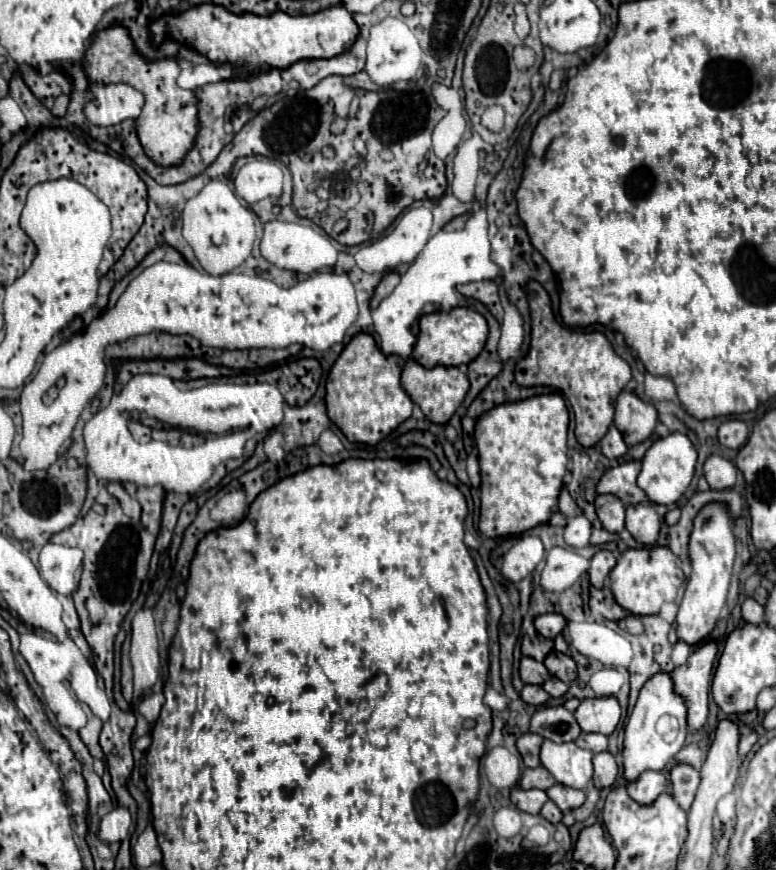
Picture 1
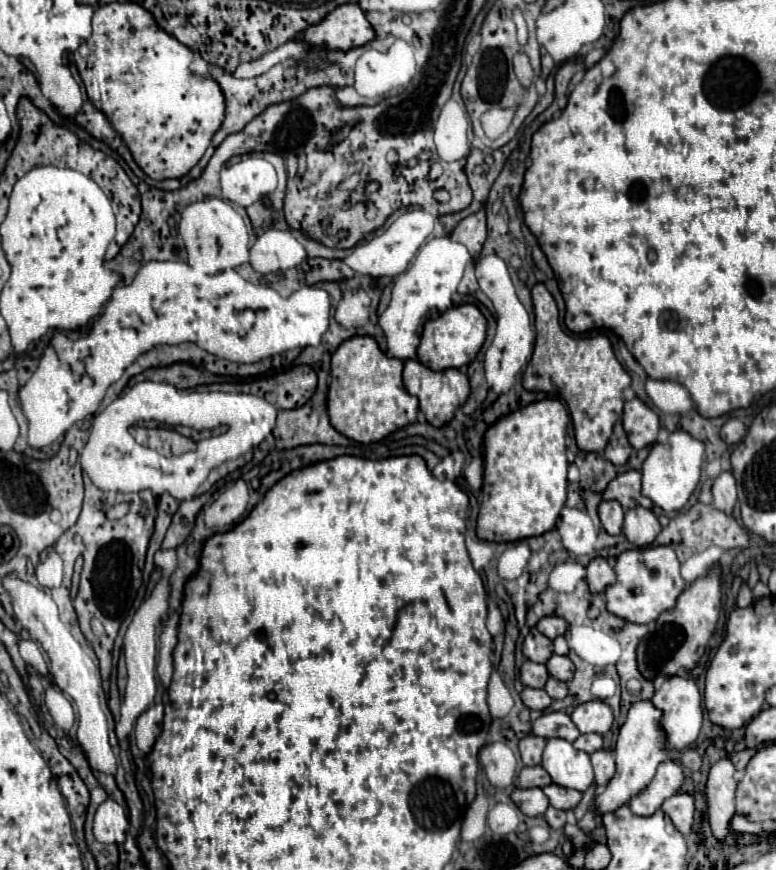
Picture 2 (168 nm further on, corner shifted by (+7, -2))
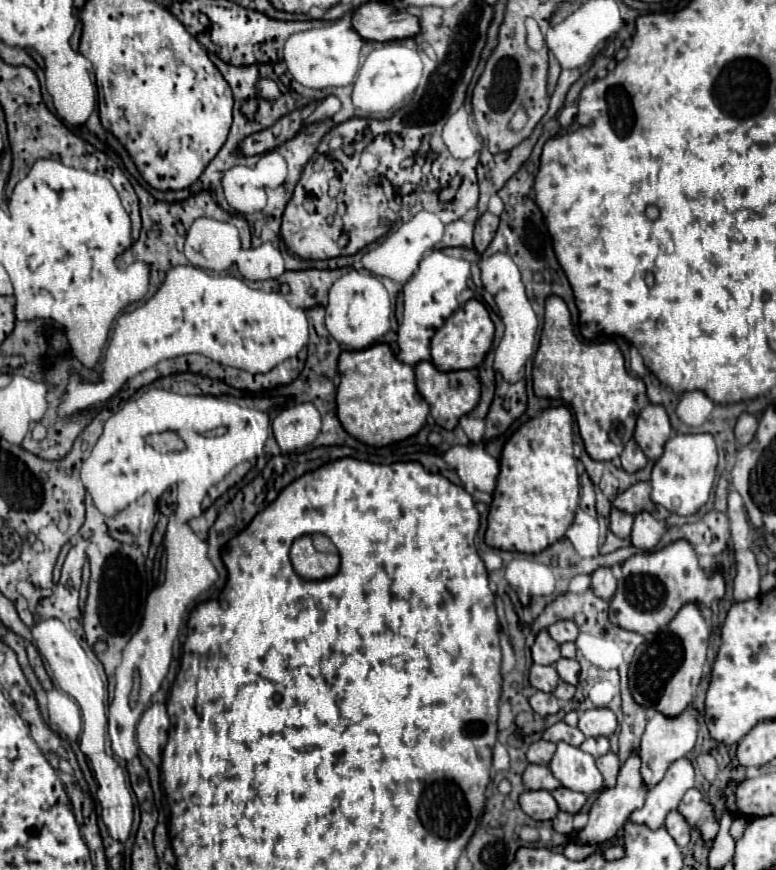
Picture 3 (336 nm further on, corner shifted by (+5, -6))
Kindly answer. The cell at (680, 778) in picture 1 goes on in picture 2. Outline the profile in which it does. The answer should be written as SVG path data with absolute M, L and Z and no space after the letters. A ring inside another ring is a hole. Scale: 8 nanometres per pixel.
M678 793L670 799L664 801L662 811L672 819L674 827L682 833L688 835L694 825L694 799L688 793Z

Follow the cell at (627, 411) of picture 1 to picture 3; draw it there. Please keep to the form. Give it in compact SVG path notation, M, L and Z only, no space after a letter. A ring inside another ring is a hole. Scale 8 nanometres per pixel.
M648 405L640 411L636 419L634 439L642 447L644 455L648 459L660 459L664 451L664 443L672 435L672 427L668 421L668 415L664 407L660 405Z

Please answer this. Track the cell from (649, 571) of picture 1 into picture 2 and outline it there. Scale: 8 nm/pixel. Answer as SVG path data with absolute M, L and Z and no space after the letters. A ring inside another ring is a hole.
M644 547L624 551L616 561L616 583L606 589L608 611L628 623L650 623L662 611L676 605L678 595L688 585L680 575L680 561L672 547Z

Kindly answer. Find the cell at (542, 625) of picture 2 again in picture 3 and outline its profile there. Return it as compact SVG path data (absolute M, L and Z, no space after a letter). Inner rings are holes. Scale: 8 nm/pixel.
M558 621L548 627L548 633L554 641L566 643L566 641L574 641L578 637L578 627L574 621Z

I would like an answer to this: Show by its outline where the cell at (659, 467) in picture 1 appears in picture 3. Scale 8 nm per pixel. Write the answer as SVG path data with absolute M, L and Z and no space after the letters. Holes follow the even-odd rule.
M710 433L674 435L664 445L664 455L652 467L652 501L676 515L694 515L710 497L718 453Z

